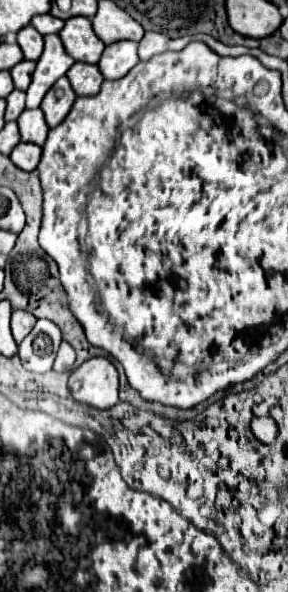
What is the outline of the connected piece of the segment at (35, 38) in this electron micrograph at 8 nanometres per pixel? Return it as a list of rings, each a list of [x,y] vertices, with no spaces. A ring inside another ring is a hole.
[[[28,24],[18,32],[18,44],[20,44],[26,60],[38,60],[42,54],[42,48],[44,48],[44,38],[38,30],[34,30]]]

